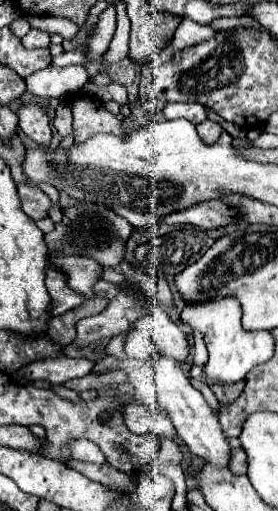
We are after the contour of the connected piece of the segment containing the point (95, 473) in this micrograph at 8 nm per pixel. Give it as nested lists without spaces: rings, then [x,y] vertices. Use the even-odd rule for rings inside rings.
[[[69,459],[69,461],[63,461],[67,467],[83,473],[85,477],[93,479],[93,481],[99,481],[99,483],[105,483],[105,485],[117,485],[121,491],[127,491],[127,493],[133,493],[135,491],[135,483],[129,479],[127,473],[121,473],[109,465],[93,465],[93,463],[83,463],[83,461],[75,461],[75,459]]]

